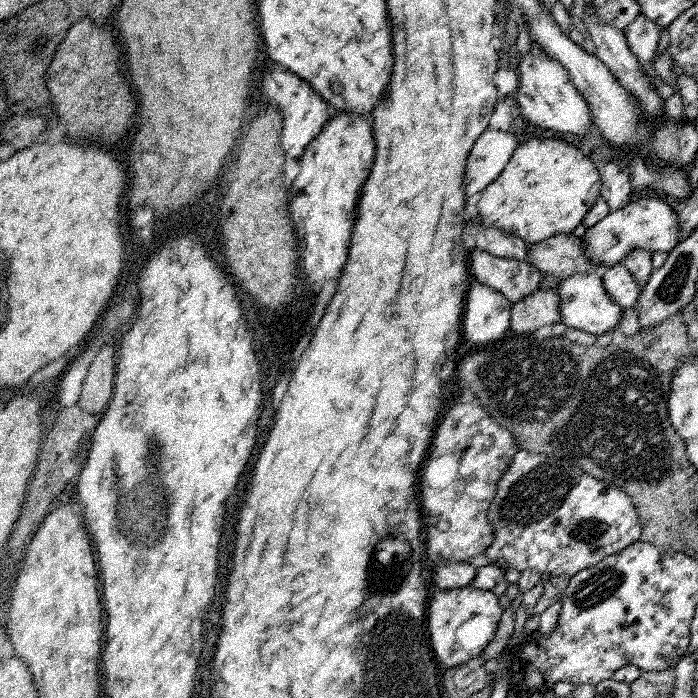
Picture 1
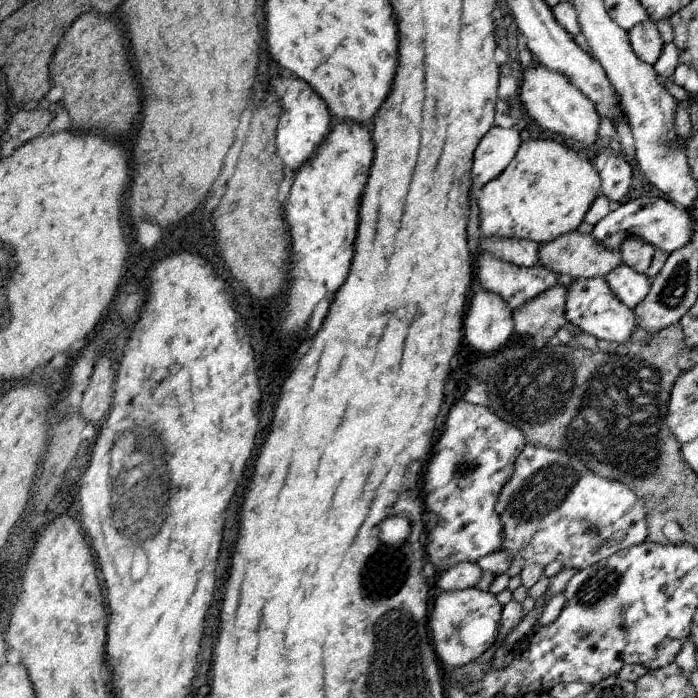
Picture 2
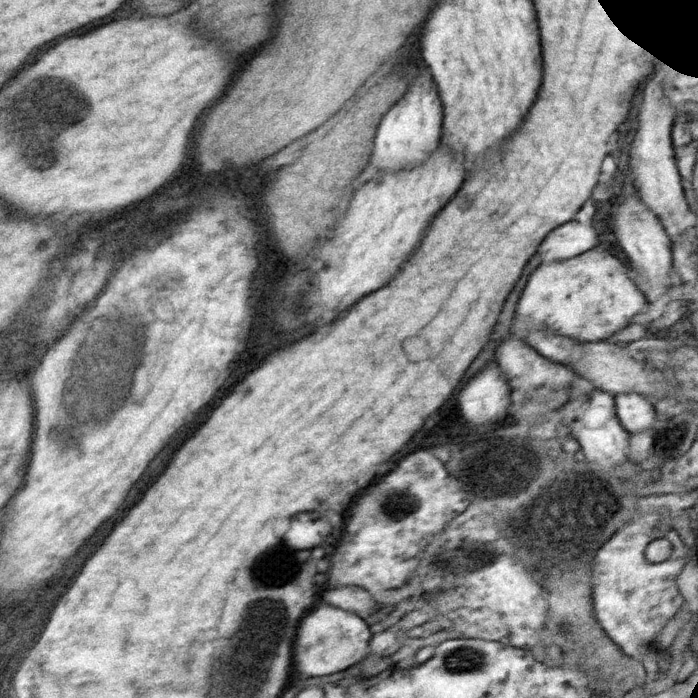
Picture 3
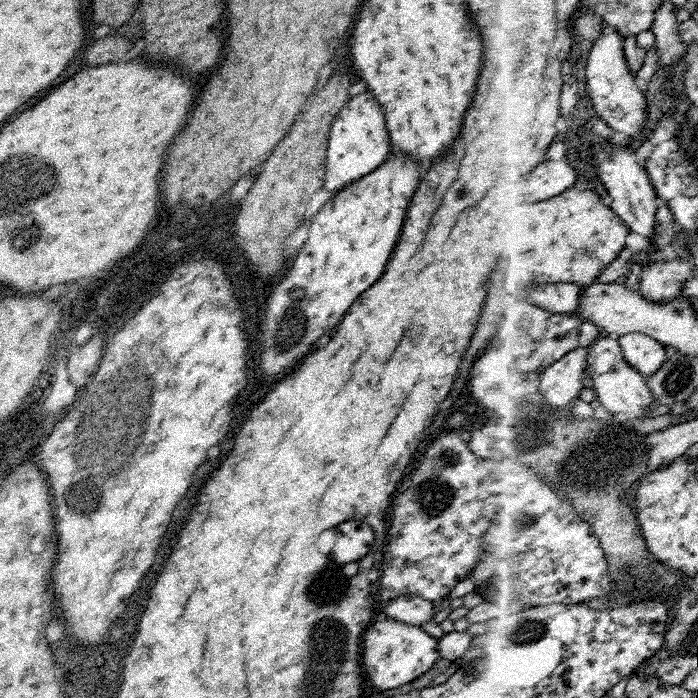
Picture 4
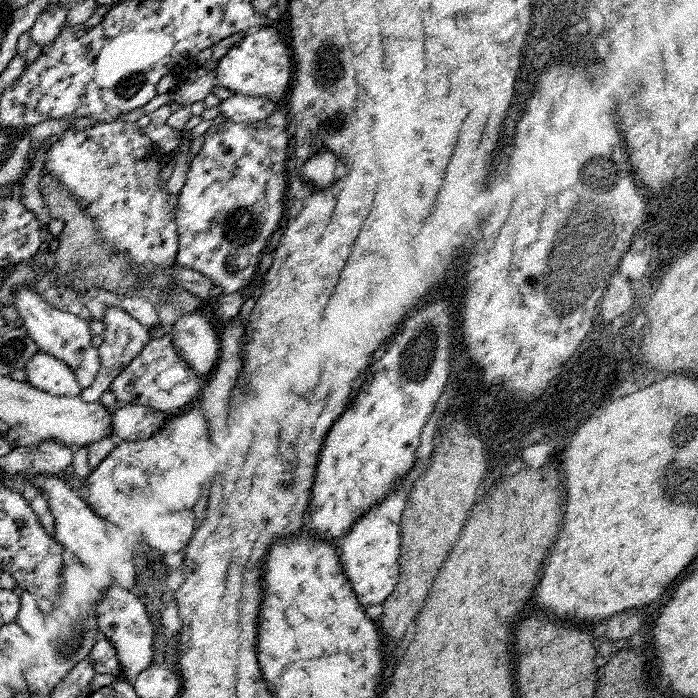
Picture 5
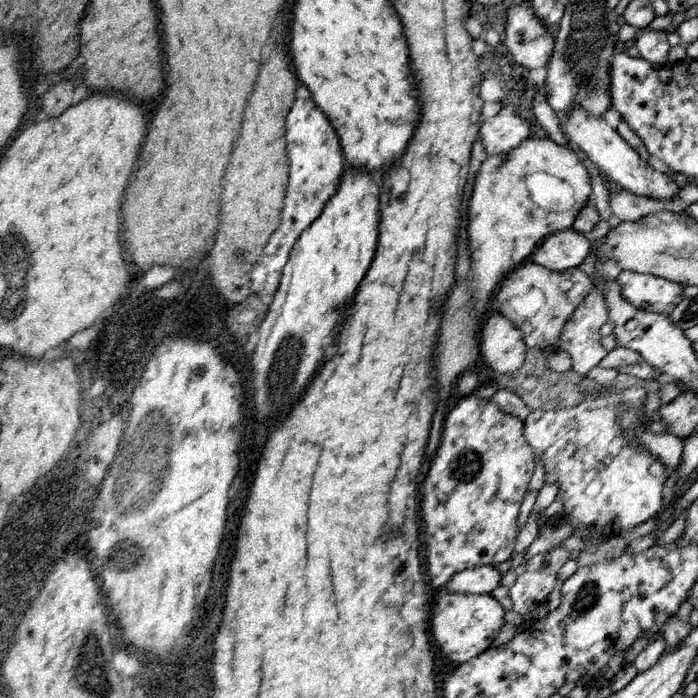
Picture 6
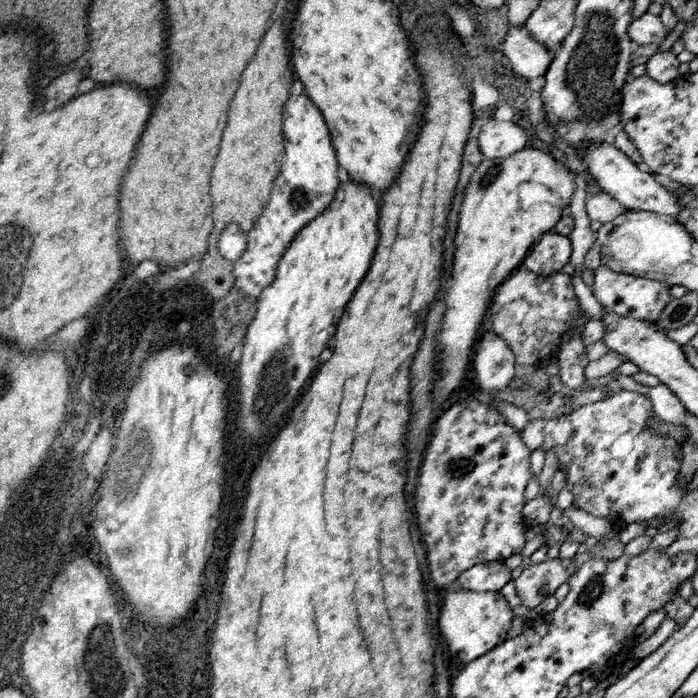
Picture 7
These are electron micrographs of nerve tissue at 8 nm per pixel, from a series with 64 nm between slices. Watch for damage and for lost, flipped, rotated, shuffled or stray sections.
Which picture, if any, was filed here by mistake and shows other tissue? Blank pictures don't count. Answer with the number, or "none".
none

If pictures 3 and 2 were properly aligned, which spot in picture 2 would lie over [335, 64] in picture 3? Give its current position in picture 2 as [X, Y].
[212, 100]

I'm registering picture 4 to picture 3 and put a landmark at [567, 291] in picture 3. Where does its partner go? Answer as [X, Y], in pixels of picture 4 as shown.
[552, 235]

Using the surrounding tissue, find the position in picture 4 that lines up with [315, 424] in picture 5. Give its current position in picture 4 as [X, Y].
[396, 283]

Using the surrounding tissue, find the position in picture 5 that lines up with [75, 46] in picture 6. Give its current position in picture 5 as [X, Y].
[594, 682]

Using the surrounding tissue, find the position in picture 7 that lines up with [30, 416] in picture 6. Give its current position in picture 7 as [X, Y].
[16, 421]

